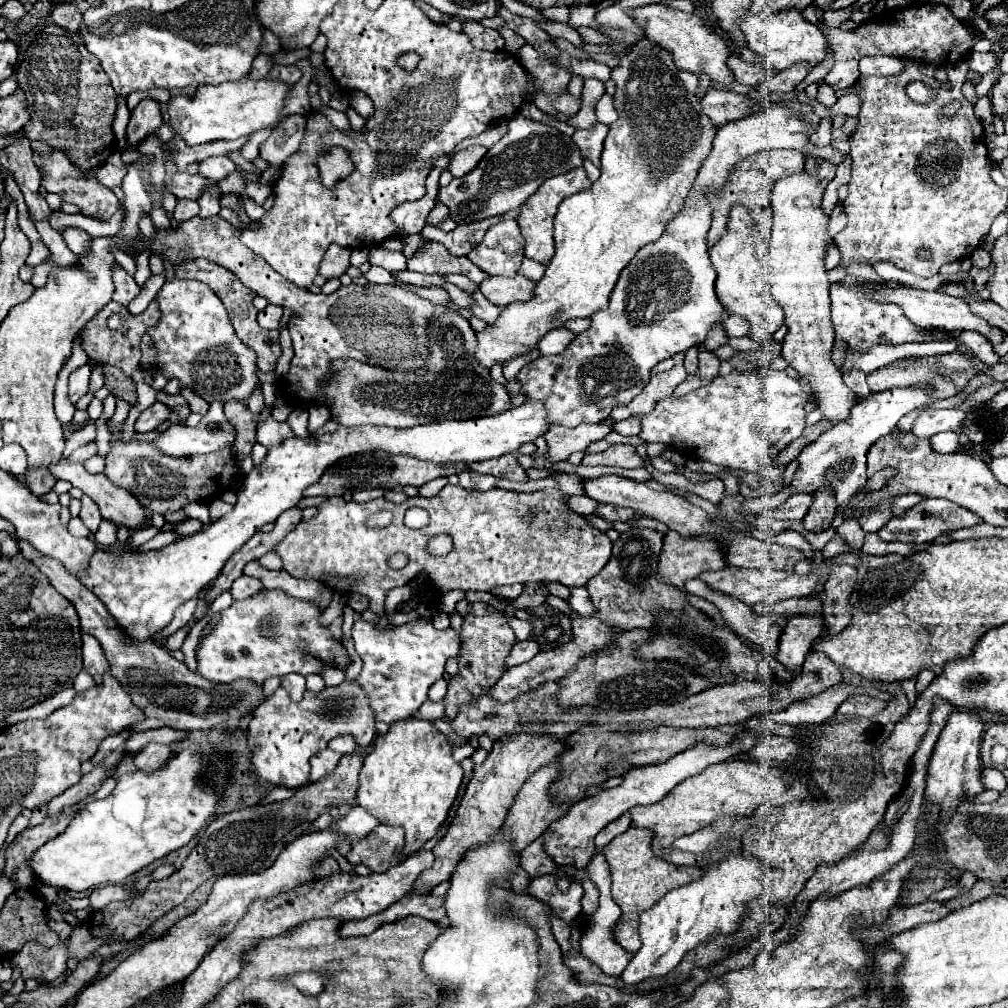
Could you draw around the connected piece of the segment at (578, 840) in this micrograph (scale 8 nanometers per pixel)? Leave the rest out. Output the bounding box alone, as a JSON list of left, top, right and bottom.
[542,716,794,870]

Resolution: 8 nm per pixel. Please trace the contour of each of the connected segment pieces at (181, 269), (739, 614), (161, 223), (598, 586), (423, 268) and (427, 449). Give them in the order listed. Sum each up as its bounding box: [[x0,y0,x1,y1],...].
[[176,260,282,372],[686,578,782,656],[150,206,170,230],[586,526,686,630],[408,242,490,284],[78,402,548,642]]

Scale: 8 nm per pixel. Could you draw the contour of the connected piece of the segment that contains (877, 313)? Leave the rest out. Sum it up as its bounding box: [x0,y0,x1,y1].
[830,284,944,348]

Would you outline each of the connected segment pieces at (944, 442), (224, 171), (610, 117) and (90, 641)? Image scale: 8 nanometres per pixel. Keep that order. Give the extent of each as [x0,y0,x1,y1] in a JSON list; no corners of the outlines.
[[930,432,958,454],[200,156,236,182],[595,94,618,125],[82,634,108,686]]

